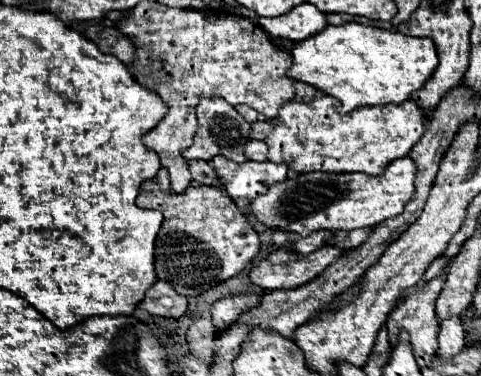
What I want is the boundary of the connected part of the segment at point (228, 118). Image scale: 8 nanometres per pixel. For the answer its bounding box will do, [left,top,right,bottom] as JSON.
[183,96,251,162]

